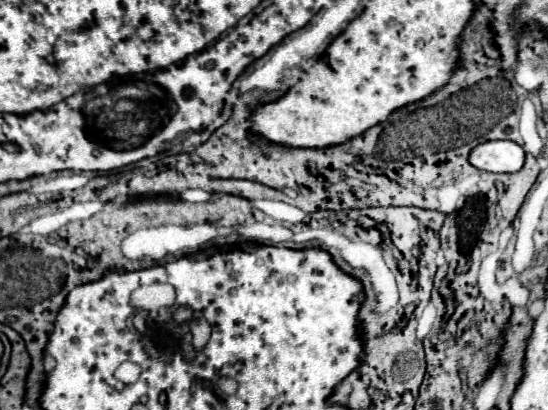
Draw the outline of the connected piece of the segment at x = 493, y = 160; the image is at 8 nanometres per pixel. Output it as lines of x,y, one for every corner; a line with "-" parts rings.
486,141
470,153
470,163
490,173
516,173
524,167
524,149
514,141

